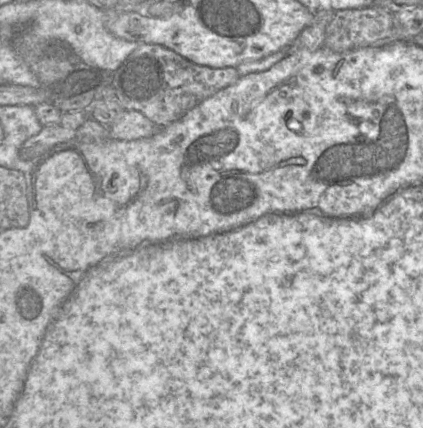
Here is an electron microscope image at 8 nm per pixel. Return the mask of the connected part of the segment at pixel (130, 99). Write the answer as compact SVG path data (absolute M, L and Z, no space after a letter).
M140 43L125 61L112 71L111 88L124 110L141 112L159 127L165 127L187 114L205 99L234 84L240 74L234 67L212 68L195 64L175 51L157 44Z

